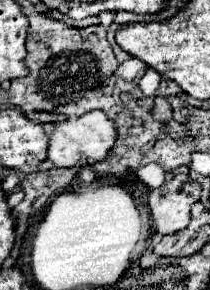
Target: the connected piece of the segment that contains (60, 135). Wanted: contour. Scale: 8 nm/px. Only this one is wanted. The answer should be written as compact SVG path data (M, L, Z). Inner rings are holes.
M89 111L77 119L53 123L53 129L49 133L47 161L51 161L55 167L73 167L83 159L101 161L107 157L113 143L115 143L115 125L101 111Z

